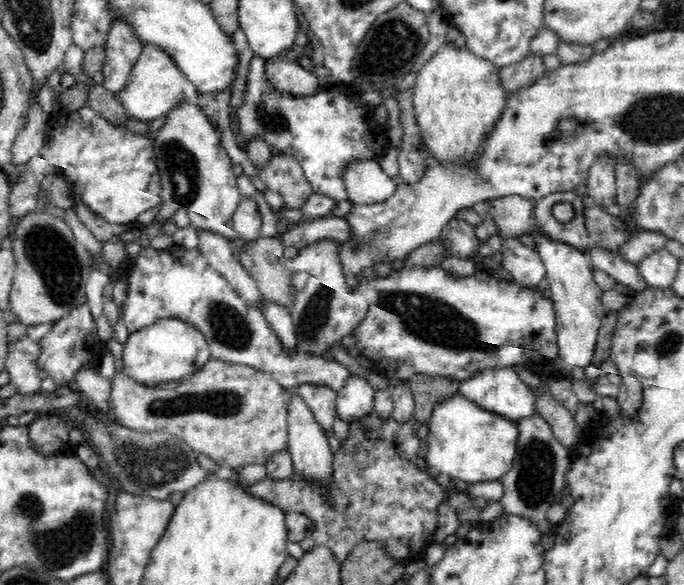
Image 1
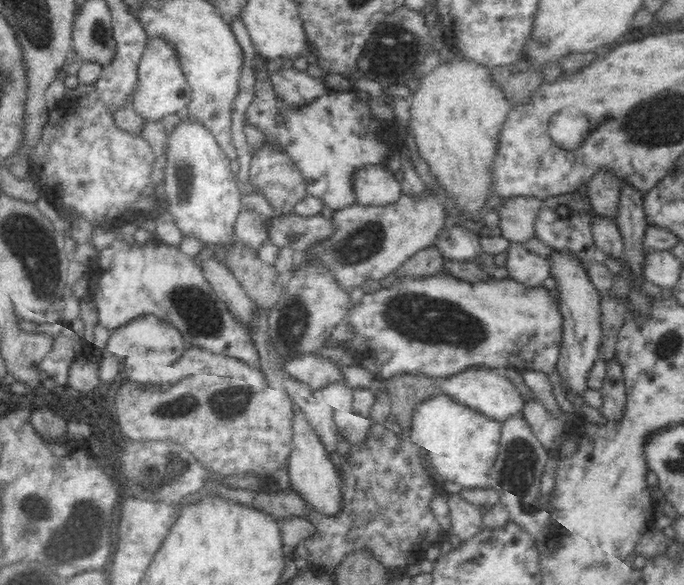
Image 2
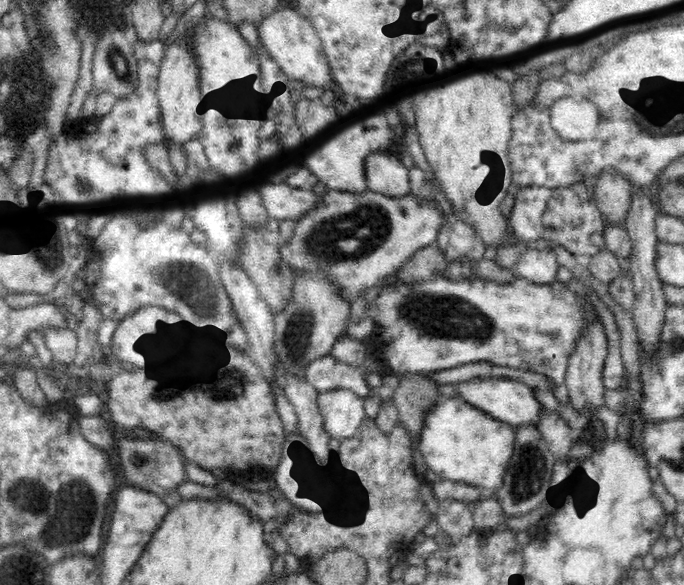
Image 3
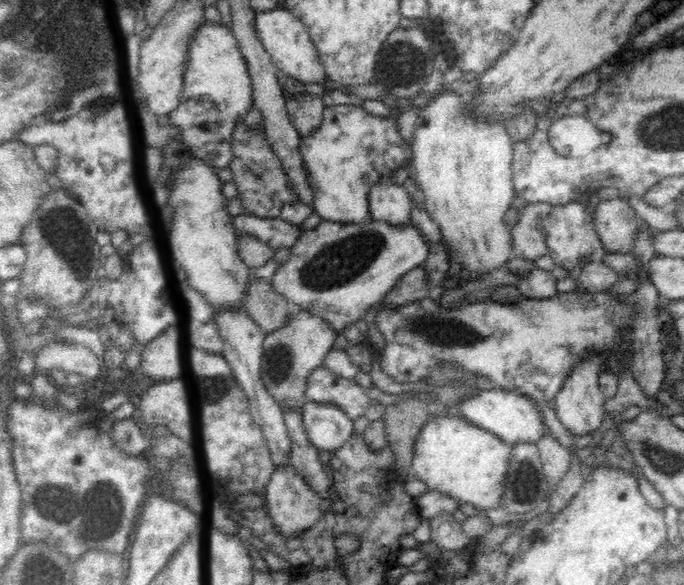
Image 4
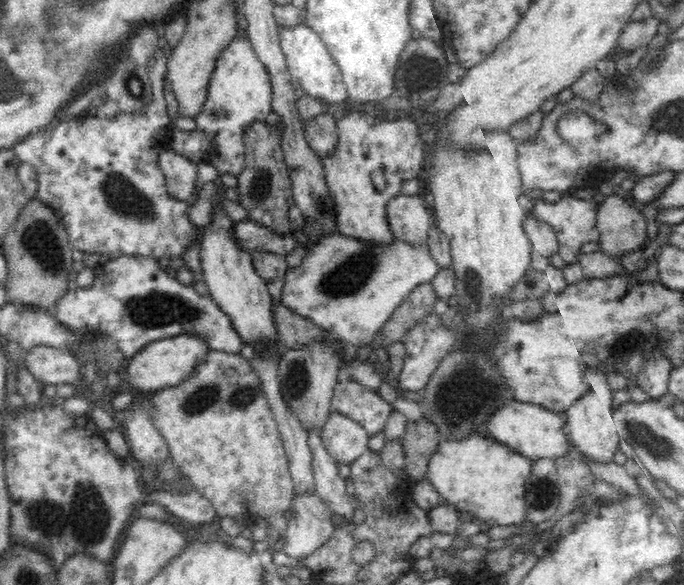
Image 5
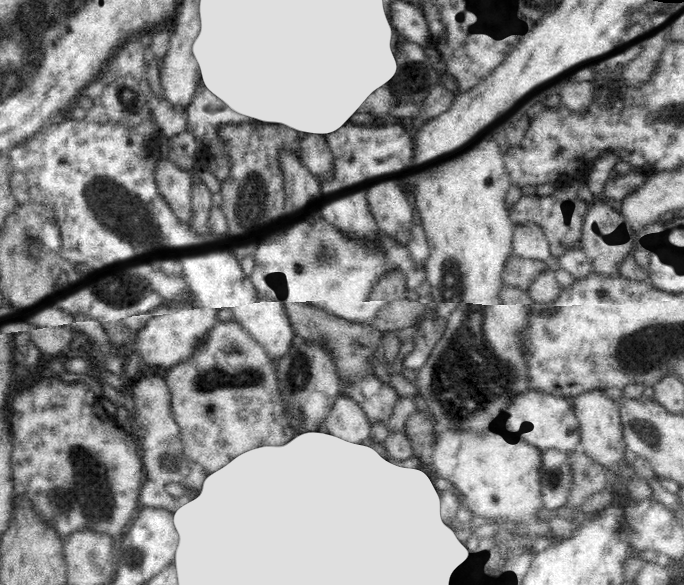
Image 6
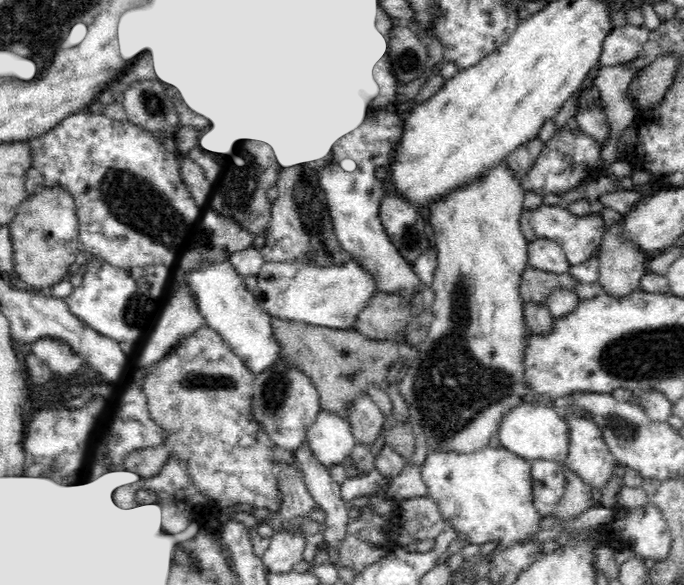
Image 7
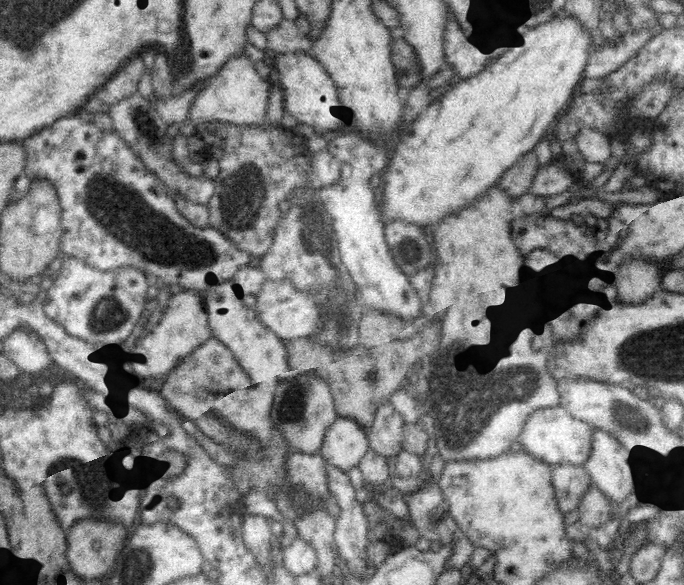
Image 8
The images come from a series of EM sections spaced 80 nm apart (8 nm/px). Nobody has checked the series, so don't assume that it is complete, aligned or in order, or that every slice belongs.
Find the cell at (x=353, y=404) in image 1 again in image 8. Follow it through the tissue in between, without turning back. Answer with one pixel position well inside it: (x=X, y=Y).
(x=344, y=446)

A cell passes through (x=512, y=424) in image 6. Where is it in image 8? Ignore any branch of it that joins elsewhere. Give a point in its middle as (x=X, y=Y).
(x=551, y=436)

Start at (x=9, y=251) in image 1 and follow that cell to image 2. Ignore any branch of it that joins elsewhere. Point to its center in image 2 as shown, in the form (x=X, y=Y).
(x=23, y=352)

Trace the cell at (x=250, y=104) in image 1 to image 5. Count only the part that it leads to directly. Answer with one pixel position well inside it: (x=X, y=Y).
(x=366, y=145)

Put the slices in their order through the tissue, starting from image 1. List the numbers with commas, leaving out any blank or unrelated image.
1, 2, 3, 4, 5, 6, 7, 8

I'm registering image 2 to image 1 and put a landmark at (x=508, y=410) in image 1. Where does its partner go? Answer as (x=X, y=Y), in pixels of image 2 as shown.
(x=487, y=403)

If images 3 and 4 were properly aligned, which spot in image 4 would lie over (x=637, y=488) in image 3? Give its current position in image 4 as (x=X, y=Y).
(x=633, y=495)

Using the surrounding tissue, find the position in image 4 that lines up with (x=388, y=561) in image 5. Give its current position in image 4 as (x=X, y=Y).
(x=372, y=553)

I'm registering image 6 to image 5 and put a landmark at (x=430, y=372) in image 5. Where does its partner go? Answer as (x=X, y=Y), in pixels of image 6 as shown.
(x=435, y=353)

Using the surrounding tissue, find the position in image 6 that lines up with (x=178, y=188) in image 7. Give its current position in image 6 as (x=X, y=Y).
(x=161, y=200)

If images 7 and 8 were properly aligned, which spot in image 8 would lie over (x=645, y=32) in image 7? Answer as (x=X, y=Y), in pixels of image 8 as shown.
(x=640, y=39)

